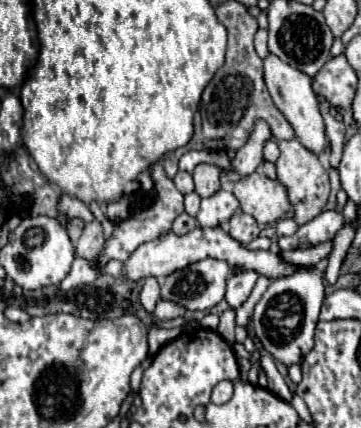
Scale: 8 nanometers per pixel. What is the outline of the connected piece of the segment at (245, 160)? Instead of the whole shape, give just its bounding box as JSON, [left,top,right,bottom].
[221,120,271,184]

